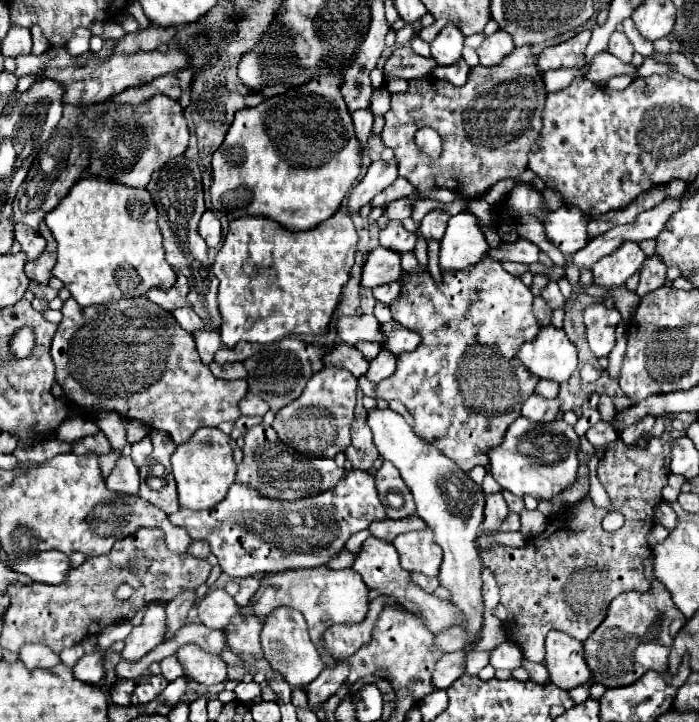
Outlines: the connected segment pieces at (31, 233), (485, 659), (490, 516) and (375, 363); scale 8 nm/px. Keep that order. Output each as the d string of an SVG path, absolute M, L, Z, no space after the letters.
M15 224L15 240L21 244L21 248L29 256L29 260L35 260L47 246L47 240L37 230L33 230L25 224Z
M483 650L483 652L469 652L467 654L467 672L473 676L477 674L483 666L489 664L489 650Z
M503 492L491 494L487 496L487 504L485 504L485 520L481 524L481 528L485 532L499 532L499 526L503 524L503 520L507 518L509 510L507 510L507 502L503 498Z
M381 348L379 356L375 360L371 360L371 366L369 366L369 372L365 374L365 378L373 384L381 382L383 378L389 378L395 372L395 360L397 360L397 356L393 352Z

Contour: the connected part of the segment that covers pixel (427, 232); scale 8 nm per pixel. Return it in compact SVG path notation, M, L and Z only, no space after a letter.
M431 210L423 222L421 222L421 234L425 236L425 240L441 240L449 222L449 212L445 210Z

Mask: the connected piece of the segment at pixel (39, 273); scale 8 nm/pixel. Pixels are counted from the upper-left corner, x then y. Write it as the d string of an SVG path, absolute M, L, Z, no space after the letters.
M29 262L25 266L25 272L31 280L47 284L51 280L51 268L55 266L55 262Z

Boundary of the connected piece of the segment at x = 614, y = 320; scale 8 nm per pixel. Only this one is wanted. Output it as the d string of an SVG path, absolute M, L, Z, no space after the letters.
M591 304L583 310L583 322L587 328L587 342L591 352L601 358L609 356L615 346L615 330L621 322L617 308L607 308L605 304Z

